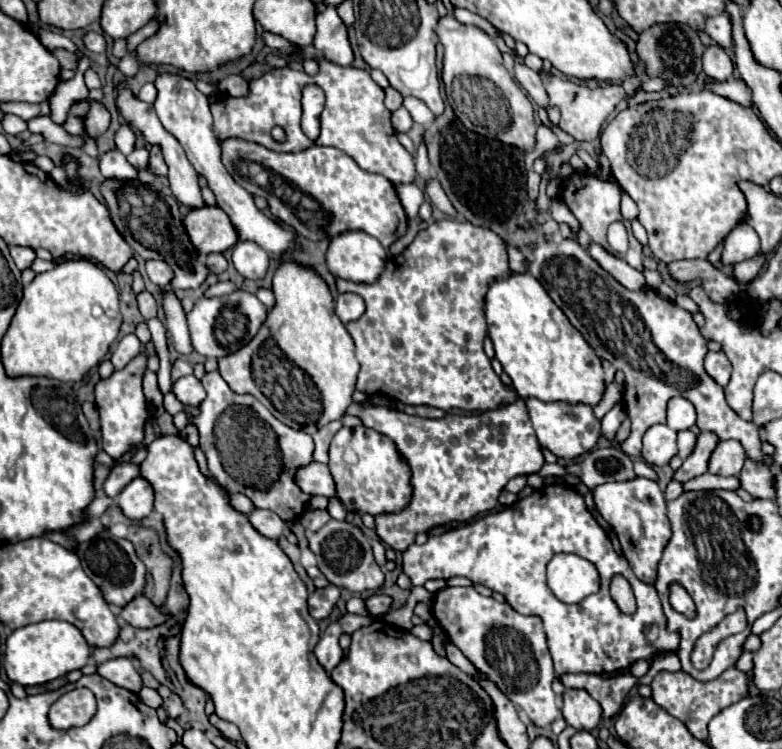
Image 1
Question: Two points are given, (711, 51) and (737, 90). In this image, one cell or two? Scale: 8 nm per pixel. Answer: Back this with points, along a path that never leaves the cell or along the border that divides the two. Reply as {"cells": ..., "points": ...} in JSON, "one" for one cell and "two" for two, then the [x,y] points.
{"cells":"two","points":[[706,79],[712,79],[716,82],[723,82],[724,80],[729,80],[731,77],[735,75]]}

